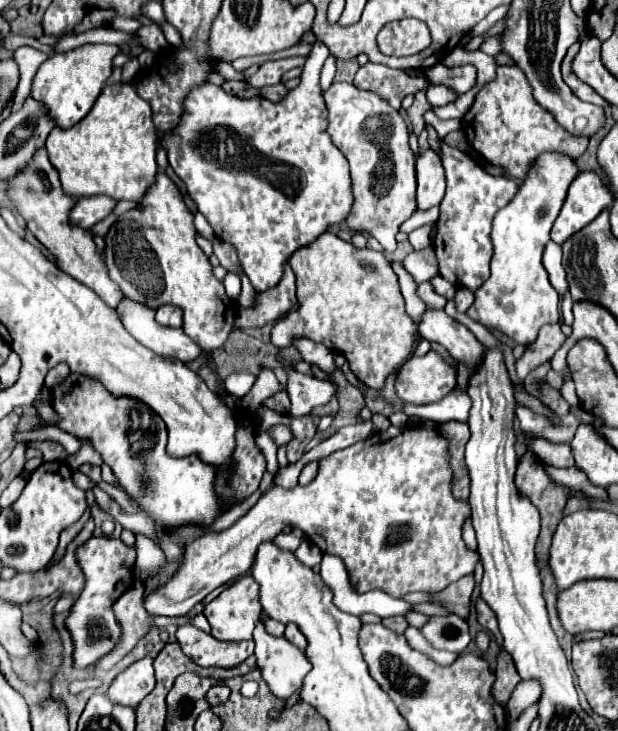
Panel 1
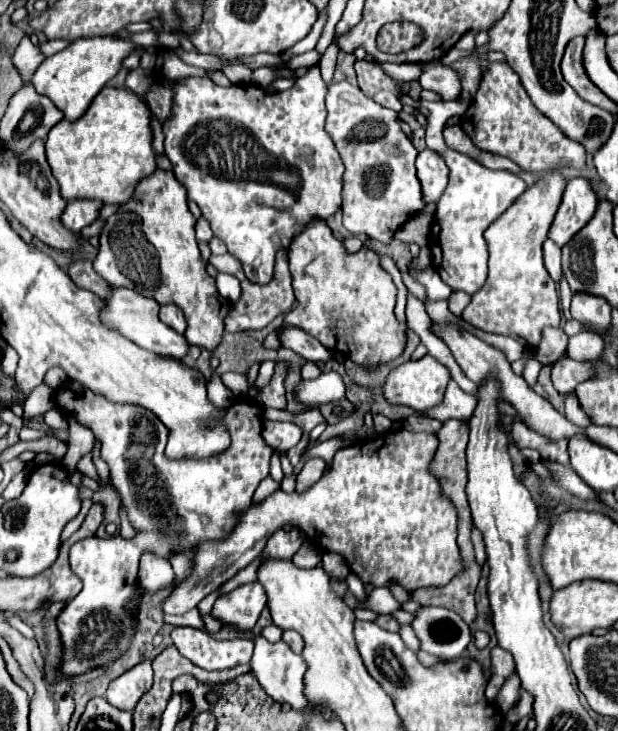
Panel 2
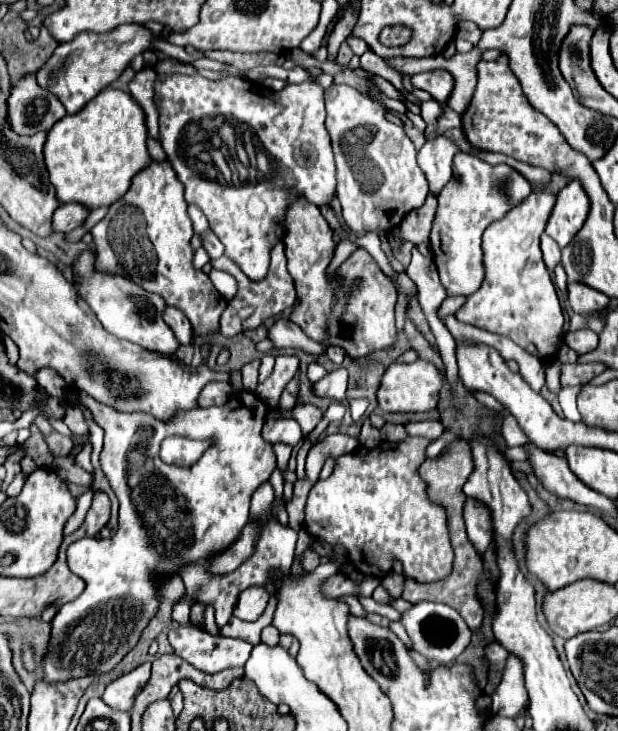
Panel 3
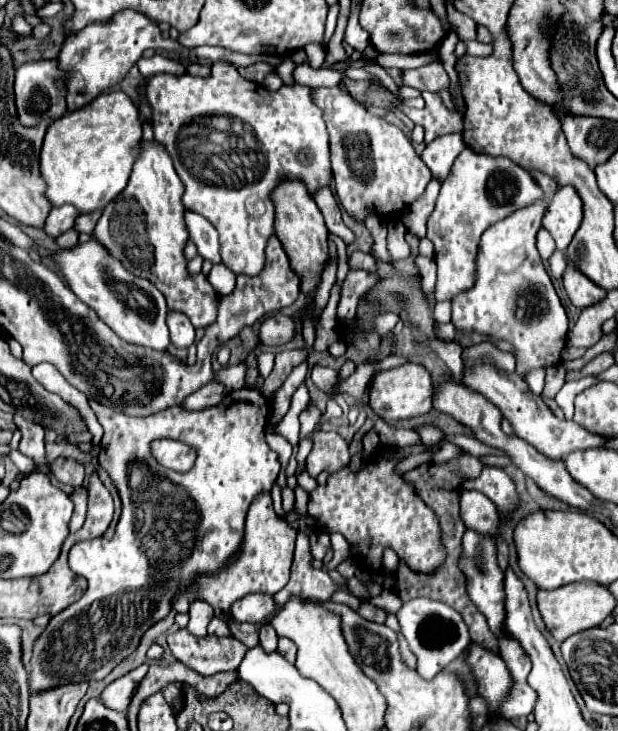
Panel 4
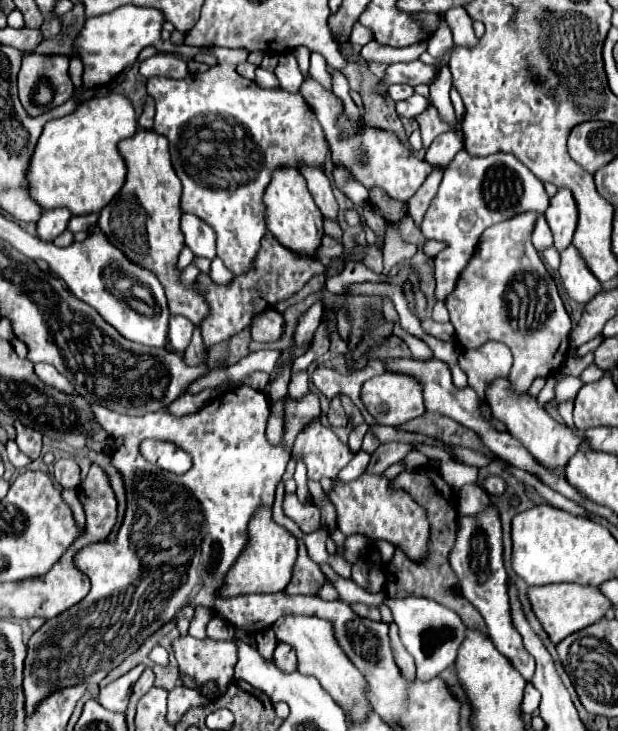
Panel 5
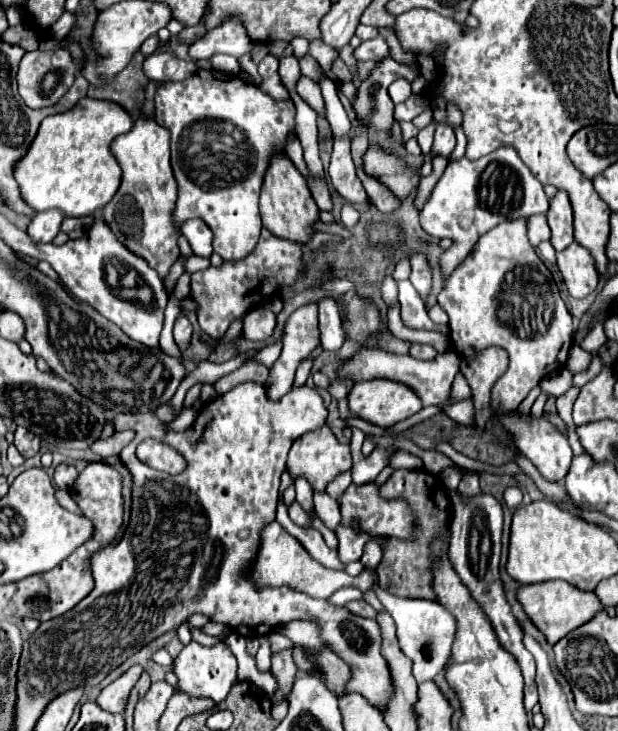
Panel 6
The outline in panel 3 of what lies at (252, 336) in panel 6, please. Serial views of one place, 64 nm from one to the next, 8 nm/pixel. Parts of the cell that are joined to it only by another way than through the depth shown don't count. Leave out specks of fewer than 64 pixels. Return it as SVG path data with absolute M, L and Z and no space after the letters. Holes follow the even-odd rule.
M288 318L276 320L276 324L270 328L268 338L274 342L276 348L300 348L300 350L304 350L306 354L312 354L312 356L326 354L326 346L322 346L320 342L310 340L300 330L300 326L296 326Z

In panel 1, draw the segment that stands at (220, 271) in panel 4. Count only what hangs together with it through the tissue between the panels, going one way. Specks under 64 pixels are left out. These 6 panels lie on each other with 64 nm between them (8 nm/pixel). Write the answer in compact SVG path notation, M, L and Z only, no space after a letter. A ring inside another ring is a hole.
M228 274L226 280L224 280L224 288L226 288L226 294L236 300L238 294L240 294L240 278L234 276L234 274Z

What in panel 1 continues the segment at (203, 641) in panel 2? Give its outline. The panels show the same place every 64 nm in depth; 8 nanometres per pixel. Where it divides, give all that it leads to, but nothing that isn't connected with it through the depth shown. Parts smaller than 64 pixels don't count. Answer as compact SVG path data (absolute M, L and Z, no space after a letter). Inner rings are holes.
M190 624L178 626L176 638L188 658L200 666L234 668L254 654L252 640L248 642L220 642L212 634L206 634Z

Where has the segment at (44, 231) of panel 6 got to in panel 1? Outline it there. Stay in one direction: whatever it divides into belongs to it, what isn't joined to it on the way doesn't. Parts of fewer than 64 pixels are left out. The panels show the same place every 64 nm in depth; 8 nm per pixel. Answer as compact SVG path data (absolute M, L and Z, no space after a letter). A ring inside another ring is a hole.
M90 196L90 198L80 198L76 206L70 212L70 222L80 228L92 228L96 222L104 220L118 200L112 200L110 196Z

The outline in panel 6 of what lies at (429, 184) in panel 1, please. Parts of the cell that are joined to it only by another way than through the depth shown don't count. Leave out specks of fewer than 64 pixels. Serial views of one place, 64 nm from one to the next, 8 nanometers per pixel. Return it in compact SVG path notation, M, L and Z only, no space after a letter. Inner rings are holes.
M438 124L430 154L432 154L432 156L444 156L444 158L450 158L454 146L456 146L454 130L452 130L450 126L446 126L446 124Z

